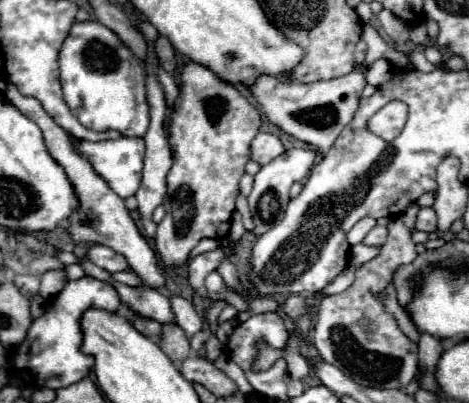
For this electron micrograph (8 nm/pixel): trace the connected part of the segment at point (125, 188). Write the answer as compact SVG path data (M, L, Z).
M117 138L117 140L105 140L105 142L77 142L77 150L81 156L85 156L95 172L107 180L113 192L117 192L121 198L129 198L137 192L141 184L141 170L143 170L143 156L145 156L145 144L143 138Z

